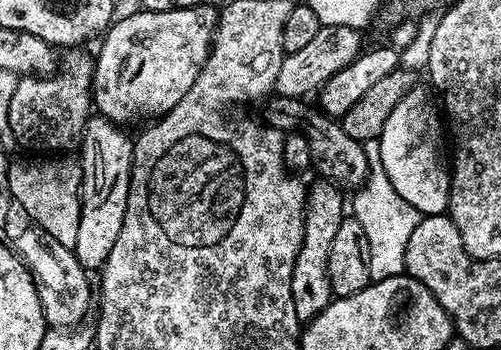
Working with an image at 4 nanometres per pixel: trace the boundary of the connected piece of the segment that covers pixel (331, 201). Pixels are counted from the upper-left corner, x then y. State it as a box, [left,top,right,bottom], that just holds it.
[290,180,346,324]

